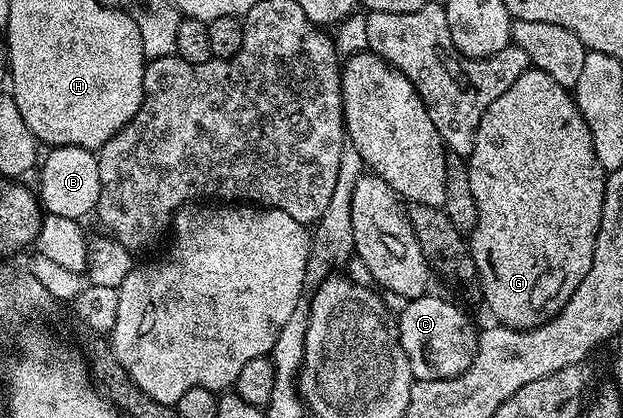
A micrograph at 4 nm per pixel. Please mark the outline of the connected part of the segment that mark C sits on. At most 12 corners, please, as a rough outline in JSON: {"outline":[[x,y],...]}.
{"outline":[[434,293],[399,311],[414,380],[462,375],[478,332]]}

